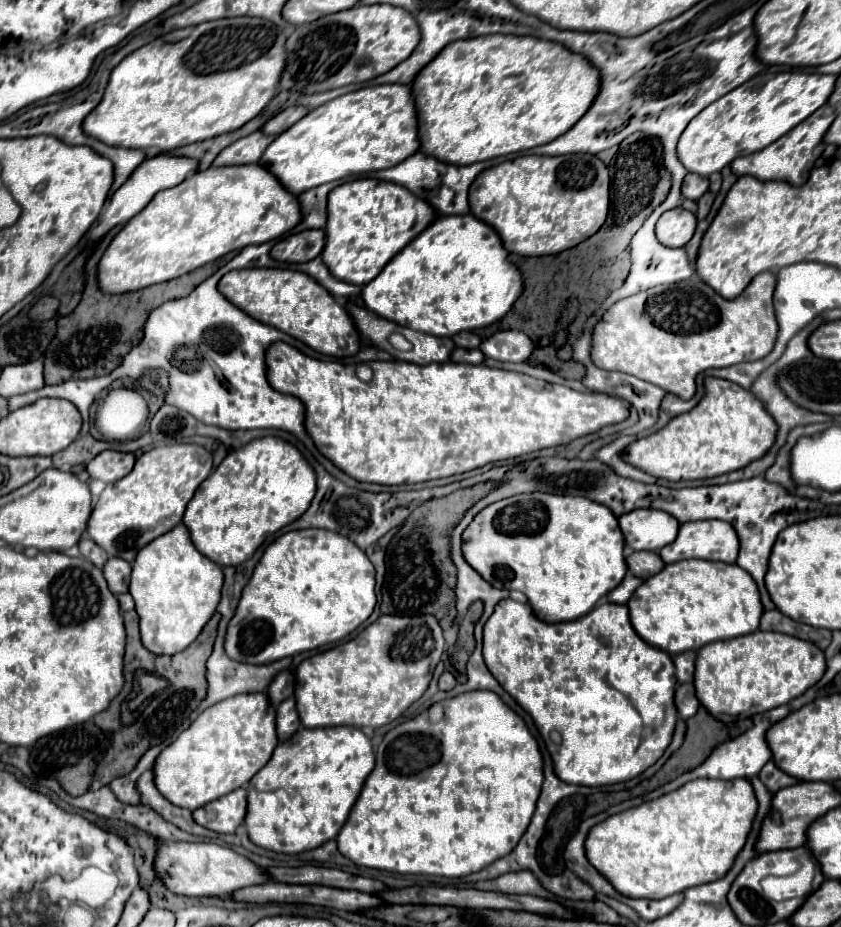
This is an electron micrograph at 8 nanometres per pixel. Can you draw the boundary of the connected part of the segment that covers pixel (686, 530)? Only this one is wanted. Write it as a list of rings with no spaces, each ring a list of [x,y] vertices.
[[[695,521],[679,527],[677,539],[661,549],[665,563],[681,559],[707,559],[733,563],[737,559],[739,539],[735,529],[725,521]]]

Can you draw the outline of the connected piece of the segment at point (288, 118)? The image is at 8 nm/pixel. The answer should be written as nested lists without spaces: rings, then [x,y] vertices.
[[[293,105],[289,109],[283,109],[279,115],[271,117],[263,127],[261,127],[261,133],[265,135],[279,135],[283,133],[285,129],[289,129],[291,125],[295,125],[299,119],[303,119],[305,115],[309,113],[309,109],[301,107],[301,105]]]

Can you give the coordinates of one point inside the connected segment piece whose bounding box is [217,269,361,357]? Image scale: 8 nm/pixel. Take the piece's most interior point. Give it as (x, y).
(295, 303)

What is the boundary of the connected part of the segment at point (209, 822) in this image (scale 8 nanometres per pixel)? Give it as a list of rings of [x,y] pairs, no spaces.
[[[237,789],[225,797],[219,797],[205,807],[193,811],[193,819],[215,833],[233,833],[245,817],[247,811],[247,793],[245,789]]]

